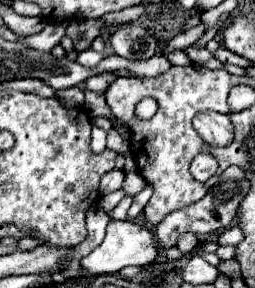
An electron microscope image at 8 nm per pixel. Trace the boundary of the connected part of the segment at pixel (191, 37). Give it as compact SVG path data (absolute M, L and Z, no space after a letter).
M200 22L198 26L194 26L194 28L190 28L190 30L178 34L176 38L172 38L172 40L168 42L168 48L180 48L180 50L184 50L184 48L196 44L196 42L204 36L204 32L206 32L206 26Z

